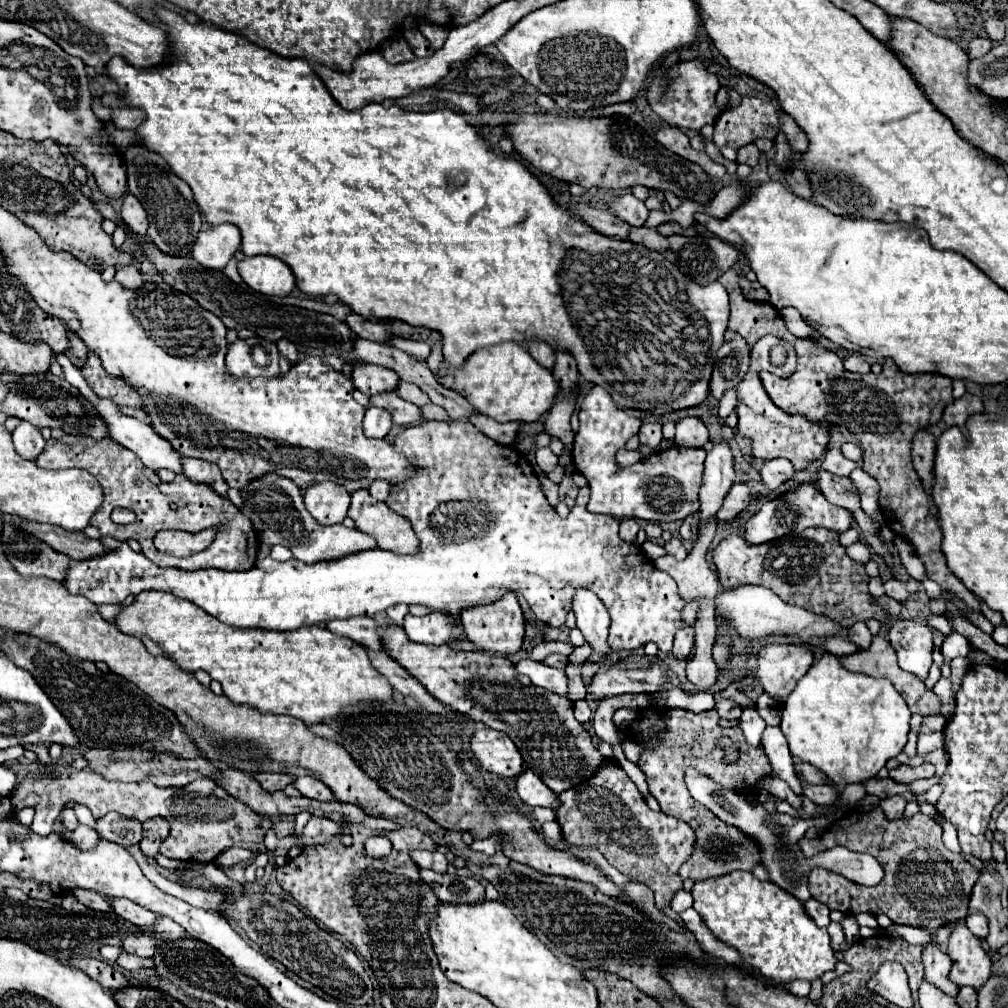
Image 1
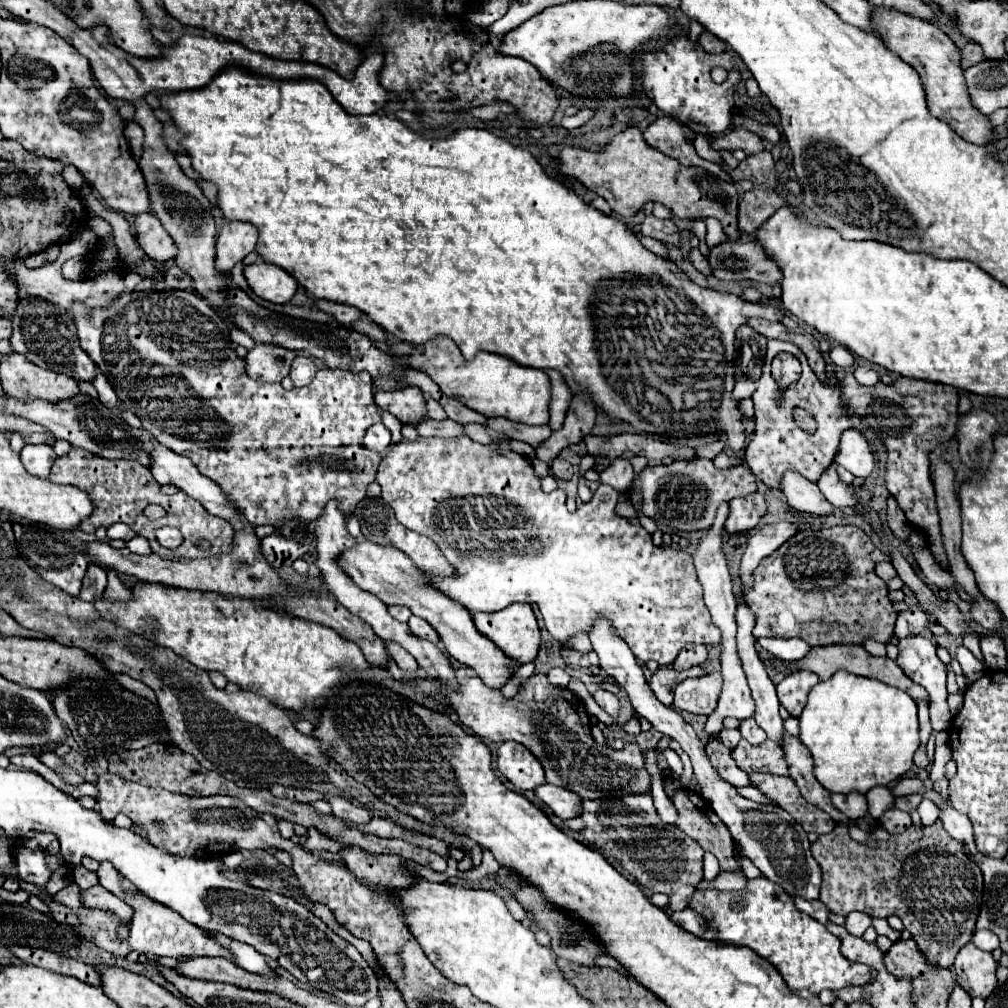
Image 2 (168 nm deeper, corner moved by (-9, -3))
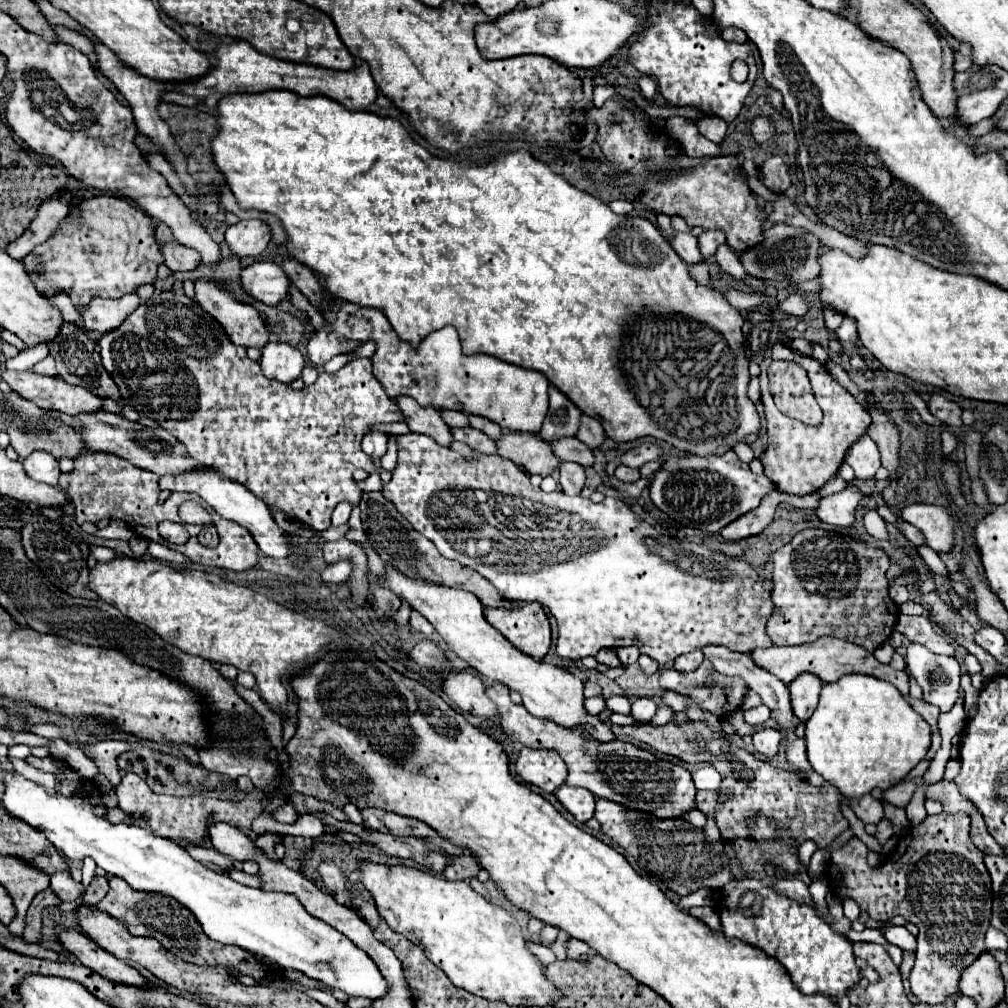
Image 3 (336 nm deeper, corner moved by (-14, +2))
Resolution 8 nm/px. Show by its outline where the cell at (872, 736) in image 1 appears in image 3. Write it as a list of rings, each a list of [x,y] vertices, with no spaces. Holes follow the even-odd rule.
[[[847,674],[847,676],[839,678],[839,682],[823,684],[819,706],[813,712],[813,716],[807,720],[805,740],[807,740],[807,756],[809,756],[809,762],[811,762],[813,770],[817,774],[821,774],[829,784],[833,784],[843,796],[847,796],[847,798],[861,798],[861,796],[877,790],[877,788],[879,790],[887,790],[887,788],[895,786],[899,780],[903,780],[925,758],[925,754],[927,754],[927,750],[931,746],[931,730],[929,730],[929,724],[911,708],[911,704],[907,702],[907,698],[903,694],[899,694],[899,690],[895,690],[895,686],[891,686],[891,682],[883,682],[879,678],[869,678],[867,674]]]

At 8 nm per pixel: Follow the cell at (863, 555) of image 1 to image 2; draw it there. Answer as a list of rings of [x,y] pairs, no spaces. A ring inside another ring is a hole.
[[[890,562],[877,563],[875,572],[886,583],[897,575],[896,570]]]

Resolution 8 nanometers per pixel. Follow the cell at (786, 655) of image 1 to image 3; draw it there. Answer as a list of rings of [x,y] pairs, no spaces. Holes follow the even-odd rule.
[[[799,674],[799,678],[789,684],[791,706],[801,722],[807,722],[807,718],[817,708],[821,686],[823,682],[819,682],[819,678],[815,678],[813,674]]]

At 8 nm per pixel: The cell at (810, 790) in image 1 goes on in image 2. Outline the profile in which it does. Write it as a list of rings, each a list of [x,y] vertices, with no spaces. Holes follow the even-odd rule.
[[[834,793],[832,801],[834,801],[834,807],[838,807],[850,821],[856,821],[868,813],[866,797],[860,793],[848,793],[848,795]]]

